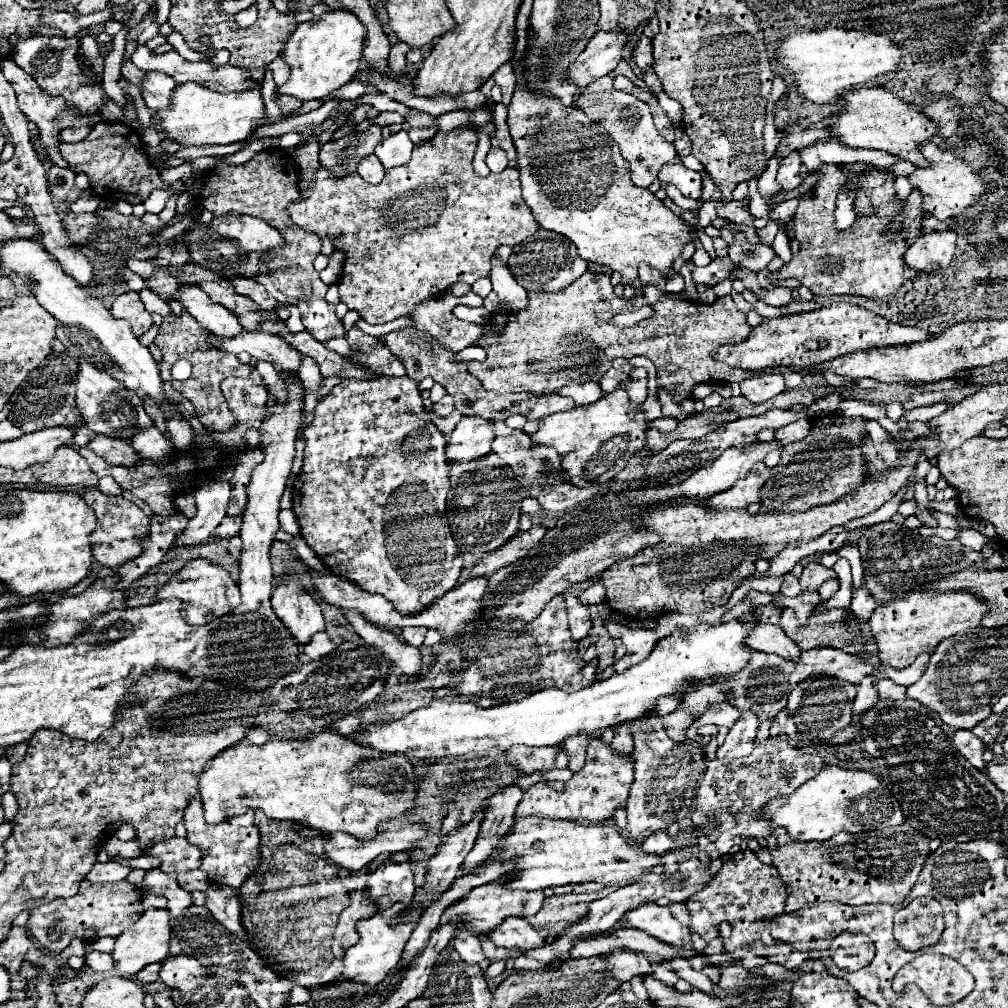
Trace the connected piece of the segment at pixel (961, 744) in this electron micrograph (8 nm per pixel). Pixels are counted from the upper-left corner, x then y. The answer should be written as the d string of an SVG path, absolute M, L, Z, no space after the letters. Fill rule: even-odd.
M956 730L952 744L972 766L976 766L978 770L984 772L984 766L986 766L986 762L982 760L984 742L980 738L976 738L970 730Z

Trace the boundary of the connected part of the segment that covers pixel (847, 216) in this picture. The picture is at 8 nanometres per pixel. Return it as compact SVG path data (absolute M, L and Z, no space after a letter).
M846 192L838 194L834 216L836 216L836 226L840 226L840 230L852 226L852 222L856 220L856 212L852 208L852 202L854 202L854 194L846 194Z

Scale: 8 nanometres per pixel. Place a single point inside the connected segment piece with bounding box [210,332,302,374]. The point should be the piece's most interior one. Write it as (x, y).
(260, 345)

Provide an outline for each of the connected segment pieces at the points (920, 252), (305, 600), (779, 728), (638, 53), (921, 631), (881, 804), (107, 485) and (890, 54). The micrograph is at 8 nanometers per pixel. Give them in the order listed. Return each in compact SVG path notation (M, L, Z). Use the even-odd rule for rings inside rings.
M954 230L926 232L918 236L918 240L906 250L904 262L922 274L938 272L950 264L956 248L956 238L958 234Z
M298 574L278 576L278 584L272 592L272 608L300 644L306 644L316 632L324 630L320 604L304 590Z
M784 708L778 712L778 716L774 718L772 722L772 728L770 728L770 736L778 736L778 734L787 734L794 741L799 740L799 730L792 721L792 718L789 718L786 714L787 708Z
M642 34L640 36L640 40L638 40L638 44L634 46L634 52L632 52L632 62L642 70L642 68L648 68L648 66L652 66L652 40L646 36L646 34Z
M916 590L908 598L890 604L878 604L870 618L870 632L874 634L880 650L882 664L896 670L908 668L922 652L932 652L944 638L980 626L988 612L988 604L968 590L950 592L924 592Z
M826 766L816 778L800 786L788 798L774 798L762 812L764 818L770 818L774 826L784 826L792 840L828 840L838 832L864 832L864 830L882 830L884 826L900 826L906 822L900 804L882 786L874 780L872 772L866 770L846 770L842 766Z
M104 476L104 478L100 478L100 482L98 482L98 486L96 486L100 492L104 492L104 494L112 494L112 496L118 496L118 494L122 494L124 490L120 488L120 484L112 478L112 476Z
M818 28L818 30L796 30L778 48L778 60L782 66L796 76L798 92L816 104L840 106L842 94L852 90L866 80L892 72L902 62L902 48L892 42L886 34L858 32L844 28Z

